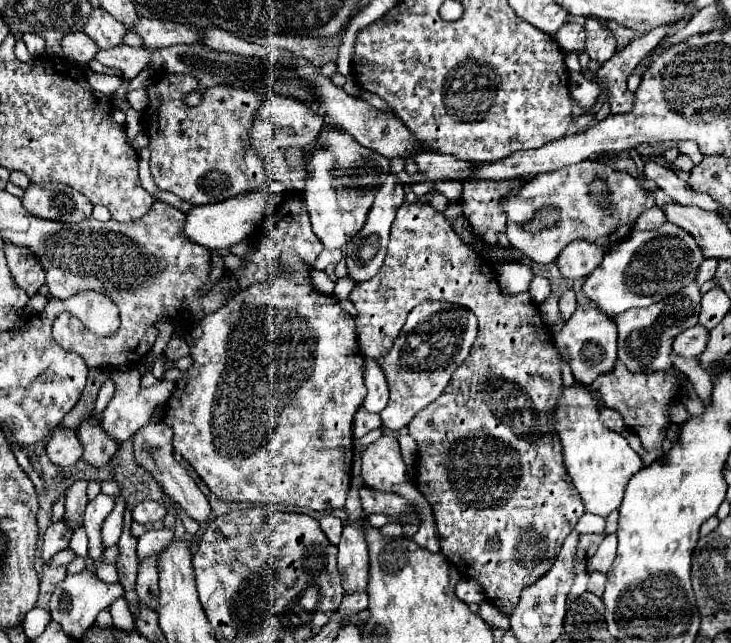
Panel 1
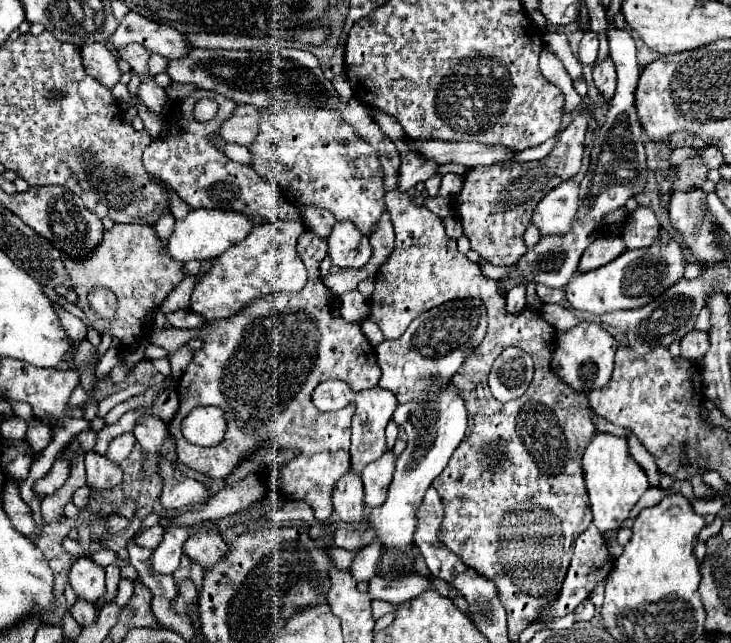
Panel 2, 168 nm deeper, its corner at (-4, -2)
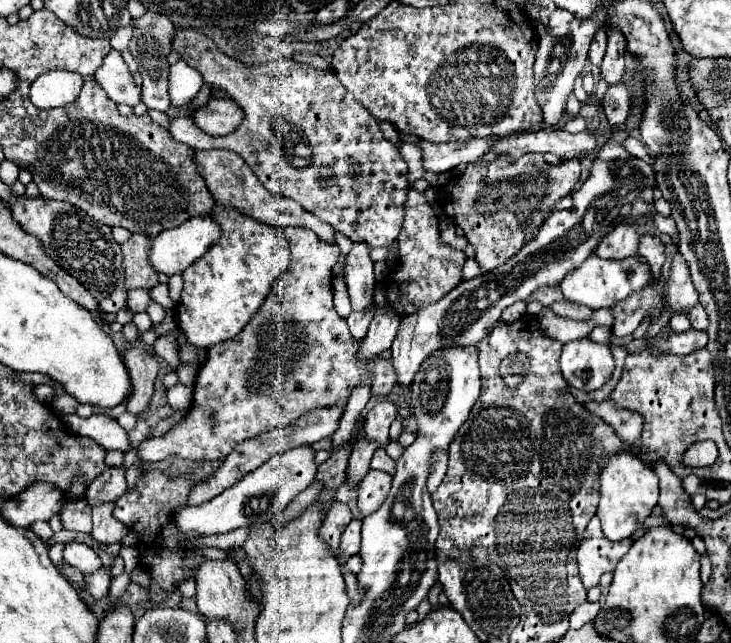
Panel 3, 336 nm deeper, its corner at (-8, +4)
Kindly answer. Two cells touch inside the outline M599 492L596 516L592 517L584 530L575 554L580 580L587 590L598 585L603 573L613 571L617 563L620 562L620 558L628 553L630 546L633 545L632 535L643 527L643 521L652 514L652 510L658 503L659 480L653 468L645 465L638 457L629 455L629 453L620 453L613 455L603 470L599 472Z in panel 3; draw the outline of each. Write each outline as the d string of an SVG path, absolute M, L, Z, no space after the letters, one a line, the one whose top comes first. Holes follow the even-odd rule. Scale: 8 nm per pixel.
M629 453L615 454L599 472L599 505L596 516L609 541L631 538L643 527L643 521L652 514L659 500L659 480L653 468Z
M592 517L575 554L579 577L584 588L590 590L598 585L603 573L613 571L620 558L628 553L631 545L631 538L609 541L602 532L600 518Z

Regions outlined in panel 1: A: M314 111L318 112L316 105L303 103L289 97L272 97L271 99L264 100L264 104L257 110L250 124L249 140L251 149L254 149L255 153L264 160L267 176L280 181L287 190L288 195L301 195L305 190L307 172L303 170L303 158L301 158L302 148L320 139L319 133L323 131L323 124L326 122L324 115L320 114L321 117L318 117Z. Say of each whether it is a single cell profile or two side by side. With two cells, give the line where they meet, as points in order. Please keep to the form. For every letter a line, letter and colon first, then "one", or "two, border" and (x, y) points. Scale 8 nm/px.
A: one

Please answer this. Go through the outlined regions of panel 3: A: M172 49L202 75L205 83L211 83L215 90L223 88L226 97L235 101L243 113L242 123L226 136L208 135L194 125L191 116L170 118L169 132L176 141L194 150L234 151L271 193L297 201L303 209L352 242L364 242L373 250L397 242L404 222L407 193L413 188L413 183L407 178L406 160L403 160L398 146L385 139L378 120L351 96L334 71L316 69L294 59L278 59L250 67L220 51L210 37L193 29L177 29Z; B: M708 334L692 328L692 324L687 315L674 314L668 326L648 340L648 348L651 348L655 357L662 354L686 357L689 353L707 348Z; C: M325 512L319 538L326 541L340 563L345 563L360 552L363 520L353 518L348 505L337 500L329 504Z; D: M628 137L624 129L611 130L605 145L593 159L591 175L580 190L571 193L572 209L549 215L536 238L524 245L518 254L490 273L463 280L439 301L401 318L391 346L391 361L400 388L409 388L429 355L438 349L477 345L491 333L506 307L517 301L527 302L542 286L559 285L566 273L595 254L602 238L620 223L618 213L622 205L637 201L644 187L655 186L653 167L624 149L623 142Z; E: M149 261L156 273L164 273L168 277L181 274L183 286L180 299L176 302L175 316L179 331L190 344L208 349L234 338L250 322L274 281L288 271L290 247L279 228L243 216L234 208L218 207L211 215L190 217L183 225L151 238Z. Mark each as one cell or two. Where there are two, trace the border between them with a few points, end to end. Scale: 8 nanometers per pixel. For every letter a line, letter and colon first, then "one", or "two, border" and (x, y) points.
A: one
B: two, border (668, 326), (679, 332), (691, 328)
C: two, border (352, 517), (341, 533), (338, 556)
D: one
E: two, border (213, 214), (212, 217), (220, 231), (218, 240), (181, 274)

